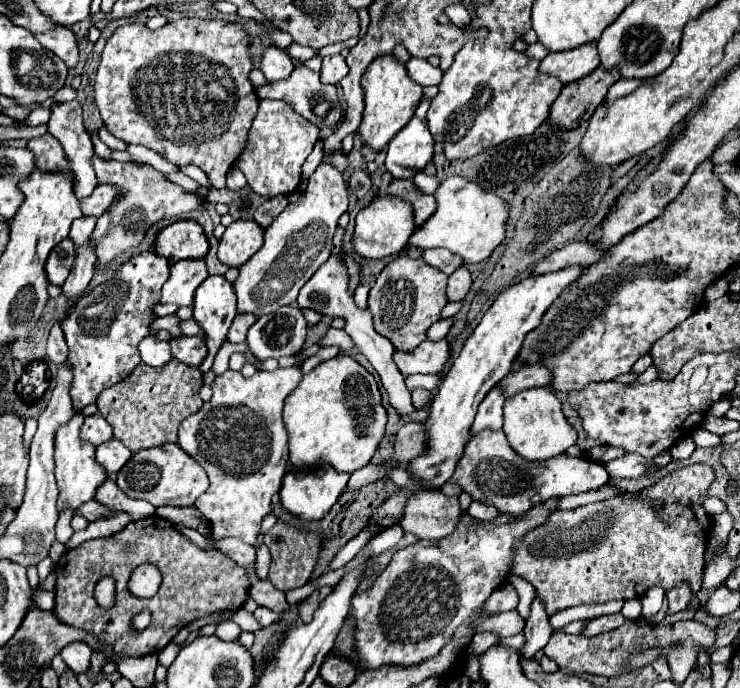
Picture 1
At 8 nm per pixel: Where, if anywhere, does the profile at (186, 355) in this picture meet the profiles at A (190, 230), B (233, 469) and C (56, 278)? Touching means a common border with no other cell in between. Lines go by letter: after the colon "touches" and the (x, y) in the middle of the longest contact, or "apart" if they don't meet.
A: apart
B: apart
C: apart

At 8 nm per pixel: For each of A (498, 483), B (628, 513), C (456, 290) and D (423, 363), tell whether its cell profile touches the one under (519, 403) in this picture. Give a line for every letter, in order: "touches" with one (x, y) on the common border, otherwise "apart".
A: touches (522, 456)
B: apart
C: apart
D: apart

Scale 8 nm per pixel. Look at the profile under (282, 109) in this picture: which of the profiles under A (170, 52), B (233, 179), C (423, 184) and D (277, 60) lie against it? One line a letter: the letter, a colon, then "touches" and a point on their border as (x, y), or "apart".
A: touches (247, 133)
B: touches (242, 172)
C: apart
D: apart

